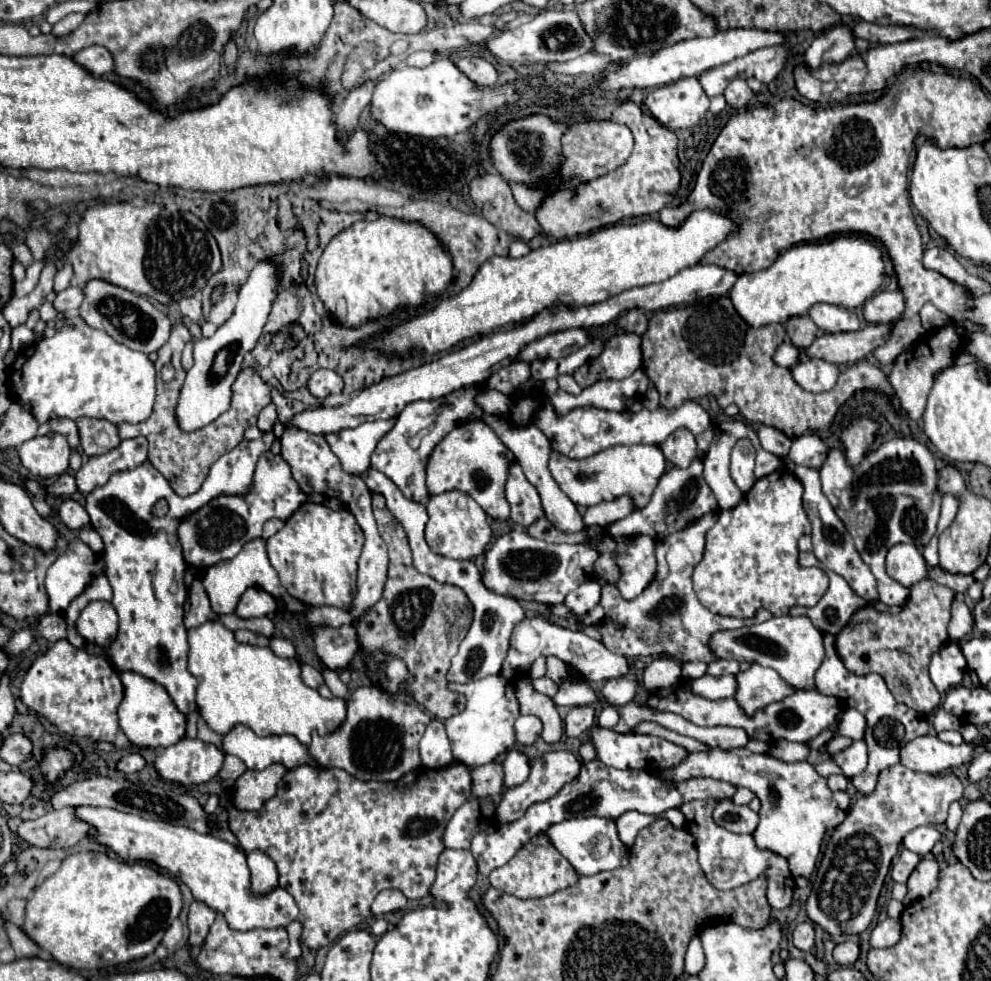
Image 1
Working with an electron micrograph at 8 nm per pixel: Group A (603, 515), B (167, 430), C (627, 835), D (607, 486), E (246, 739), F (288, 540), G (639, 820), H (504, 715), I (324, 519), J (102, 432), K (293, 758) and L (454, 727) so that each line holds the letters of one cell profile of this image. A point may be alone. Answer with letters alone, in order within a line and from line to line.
A
B
C G
D
E K
F I
H L
J

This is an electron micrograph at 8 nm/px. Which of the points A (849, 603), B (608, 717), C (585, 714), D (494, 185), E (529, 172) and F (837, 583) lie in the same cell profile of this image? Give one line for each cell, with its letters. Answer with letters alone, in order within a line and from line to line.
A F
B
C
D
E

